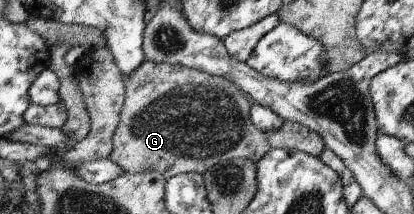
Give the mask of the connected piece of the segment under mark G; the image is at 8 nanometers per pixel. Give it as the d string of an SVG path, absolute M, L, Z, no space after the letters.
M145 60L135 72L124 77L125 99L121 119L112 137L112 150L108 157L125 172L140 174L145 171L161 172L172 178L181 174L201 174L227 160L243 158L257 163L272 150L297 150L319 157L324 151L324 138L308 126L286 121L281 131L262 132L251 118L248 95L235 82L221 75L189 66L156 63Z

